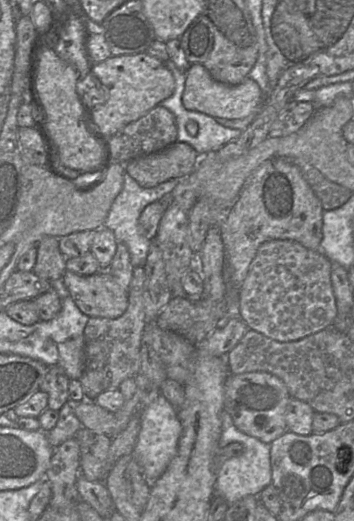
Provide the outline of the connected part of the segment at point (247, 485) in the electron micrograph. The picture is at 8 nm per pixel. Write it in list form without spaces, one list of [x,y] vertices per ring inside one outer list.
[[[224,409],[221,412],[221,435],[218,446],[224,447],[232,442],[241,443],[243,451],[239,456],[226,461],[225,464],[217,464],[214,485],[214,496],[222,497],[228,504],[234,503],[246,496],[258,496],[272,481],[270,444],[240,431],[234,425],[229,413]]]

